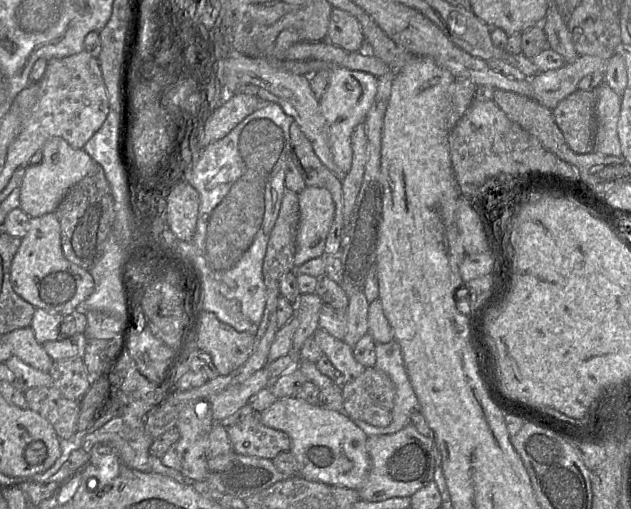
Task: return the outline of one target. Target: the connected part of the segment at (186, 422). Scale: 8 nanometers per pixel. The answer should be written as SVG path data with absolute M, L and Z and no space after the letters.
M198 399L187 404L180 411L175 426L179 431L179 439L160 458L161 463L194 481L205 481L208 474L207 447L209 445L209 434L214 423L209 399Z

